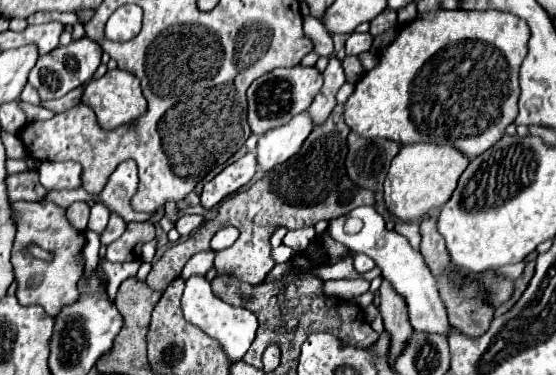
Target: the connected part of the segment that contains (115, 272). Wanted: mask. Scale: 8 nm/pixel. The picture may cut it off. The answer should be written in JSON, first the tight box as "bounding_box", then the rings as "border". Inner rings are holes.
{"bounding_box":[99,258,141,301],"border":[[[106,258],[99,260],[104,272],[108,276],[107,294],[111,301],[115,301],[118,288],[124,279],[136,276],[141,261],[111,263]]]}

